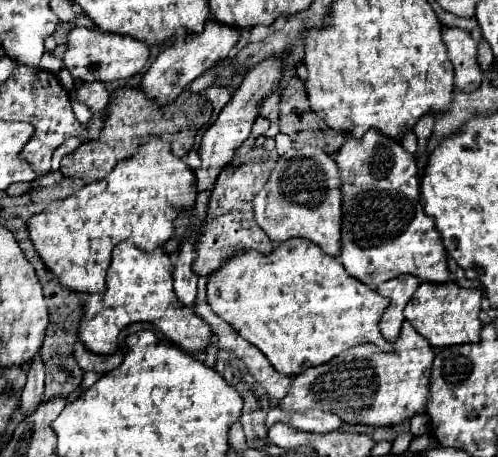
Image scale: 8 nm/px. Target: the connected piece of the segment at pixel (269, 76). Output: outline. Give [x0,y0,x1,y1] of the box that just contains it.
[195,58,281,194]

